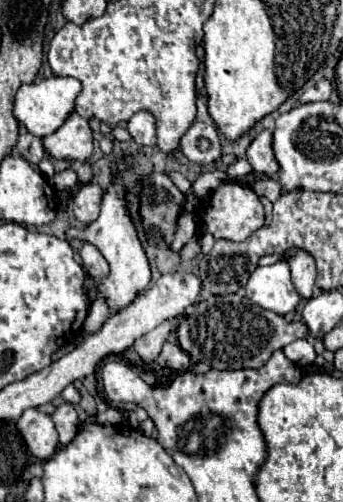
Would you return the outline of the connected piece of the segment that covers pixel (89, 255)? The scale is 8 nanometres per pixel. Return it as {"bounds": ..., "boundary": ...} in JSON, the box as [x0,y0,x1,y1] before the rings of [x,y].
{"bounds":[79,243,109,279],"boundary":[[[83,243],[83,247],[81,247],[79,255],[81,255],[83,265],[85,265],[85,269],[87,269],[87,273],[89,273],[91,277],[101,279],[101,277],[105,277],[105,275],[107,275],[109,267],[107,267],[107,263],[105,263],[103,255],[99,253],[99,249],[97,249],[95,245],[91,245],[91,243]]]}

